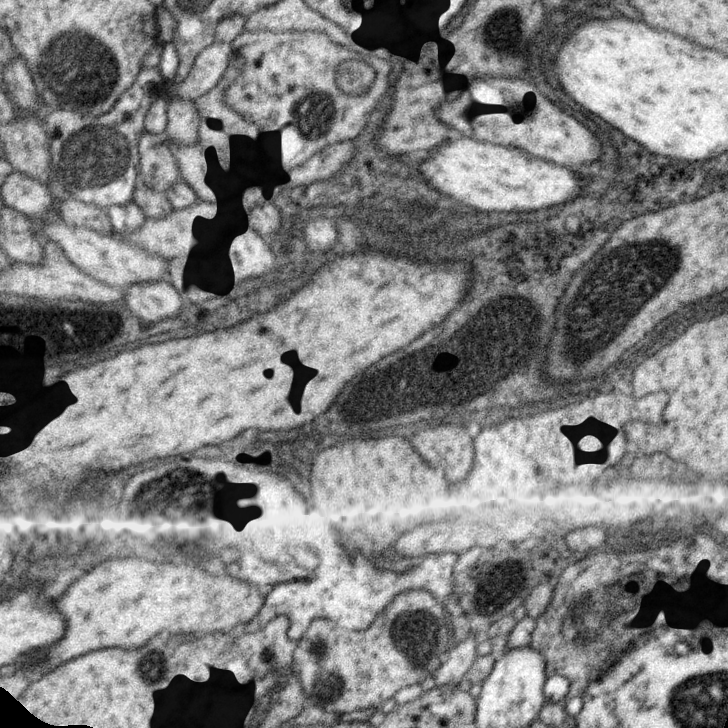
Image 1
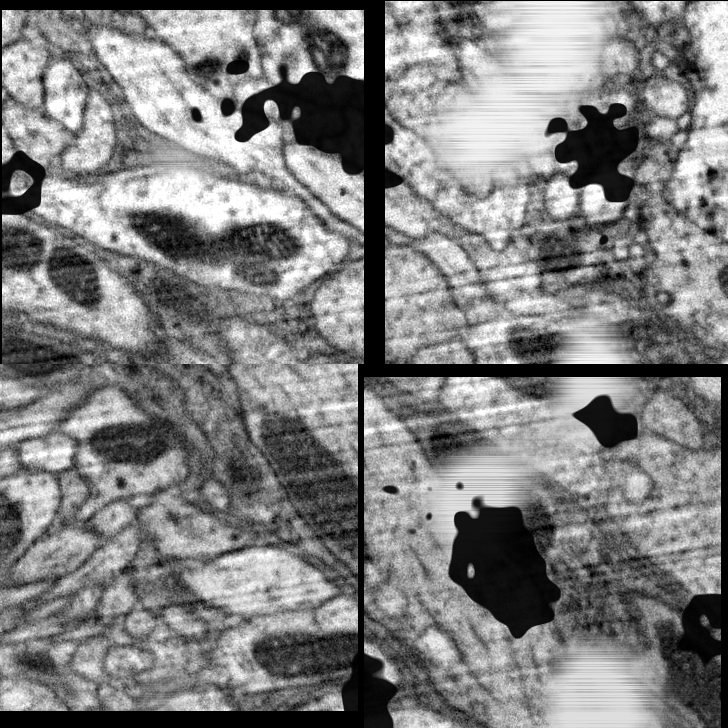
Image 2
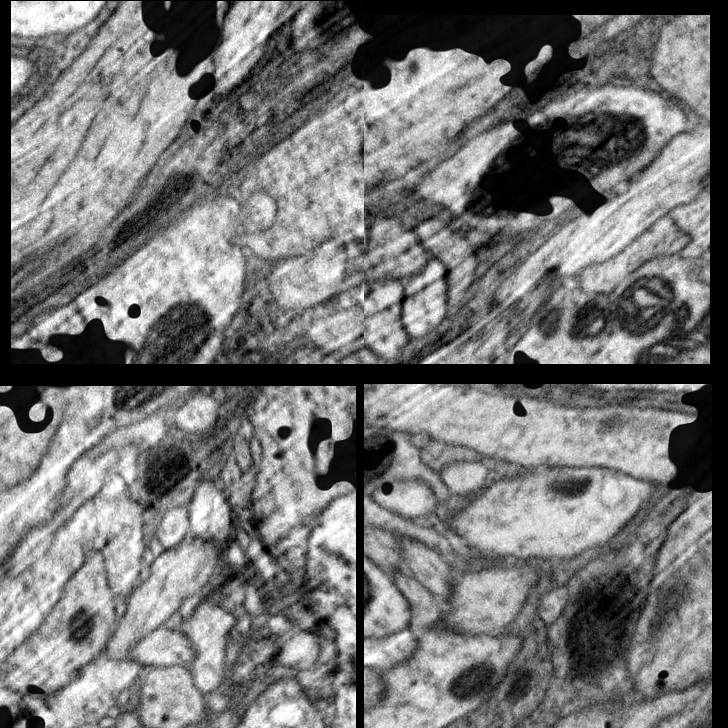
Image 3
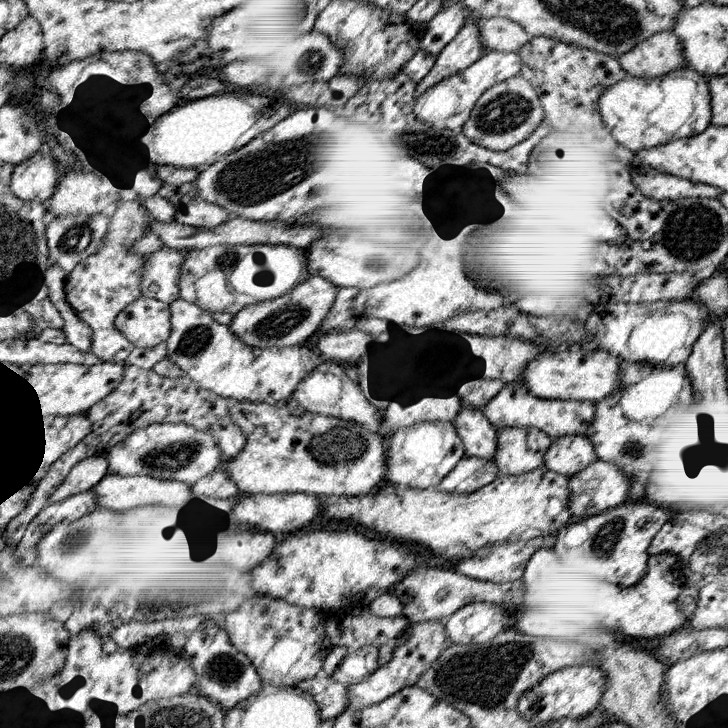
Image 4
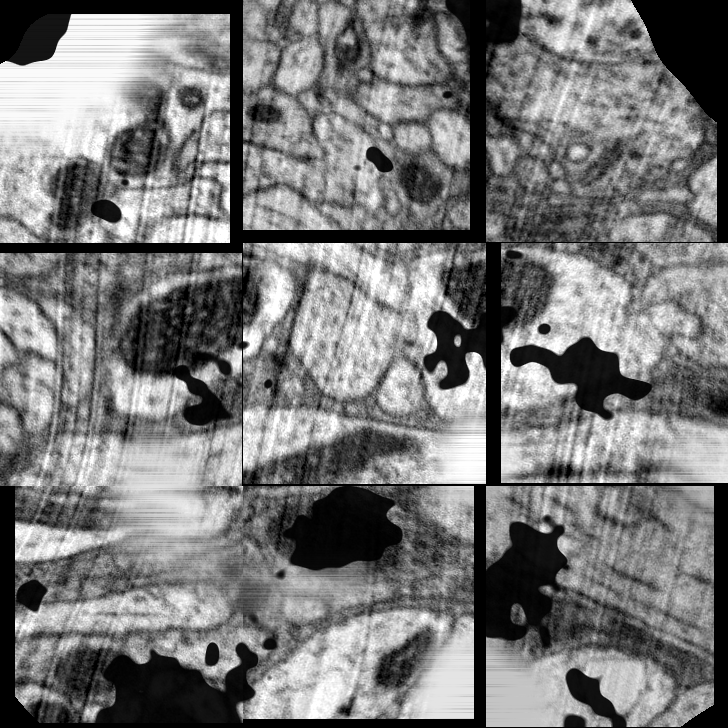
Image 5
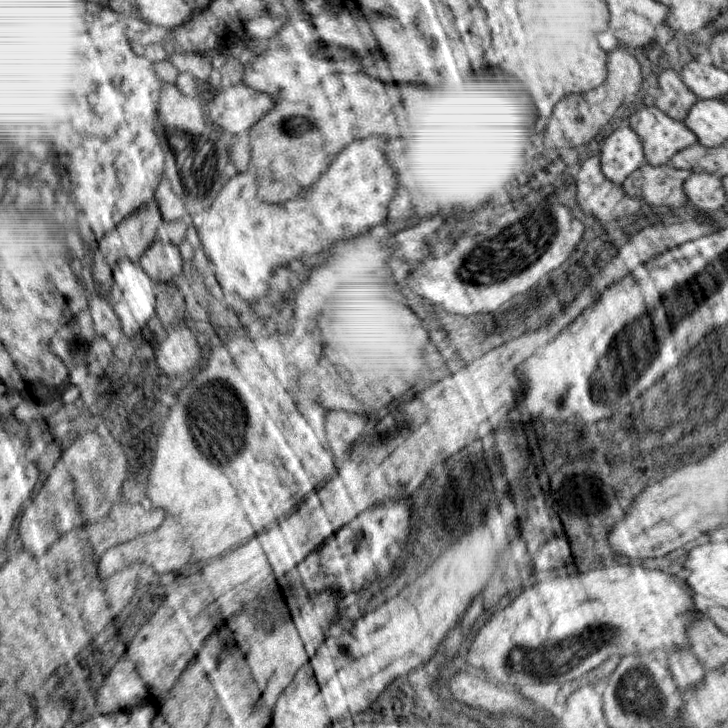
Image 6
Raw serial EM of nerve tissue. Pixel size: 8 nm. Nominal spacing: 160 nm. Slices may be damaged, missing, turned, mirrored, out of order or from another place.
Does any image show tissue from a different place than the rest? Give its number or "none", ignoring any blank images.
4

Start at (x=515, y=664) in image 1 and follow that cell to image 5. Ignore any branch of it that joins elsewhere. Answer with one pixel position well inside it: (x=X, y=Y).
(x=454, y=141)

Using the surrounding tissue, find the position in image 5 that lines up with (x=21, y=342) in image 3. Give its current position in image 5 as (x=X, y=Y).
(x=361, y=362)

